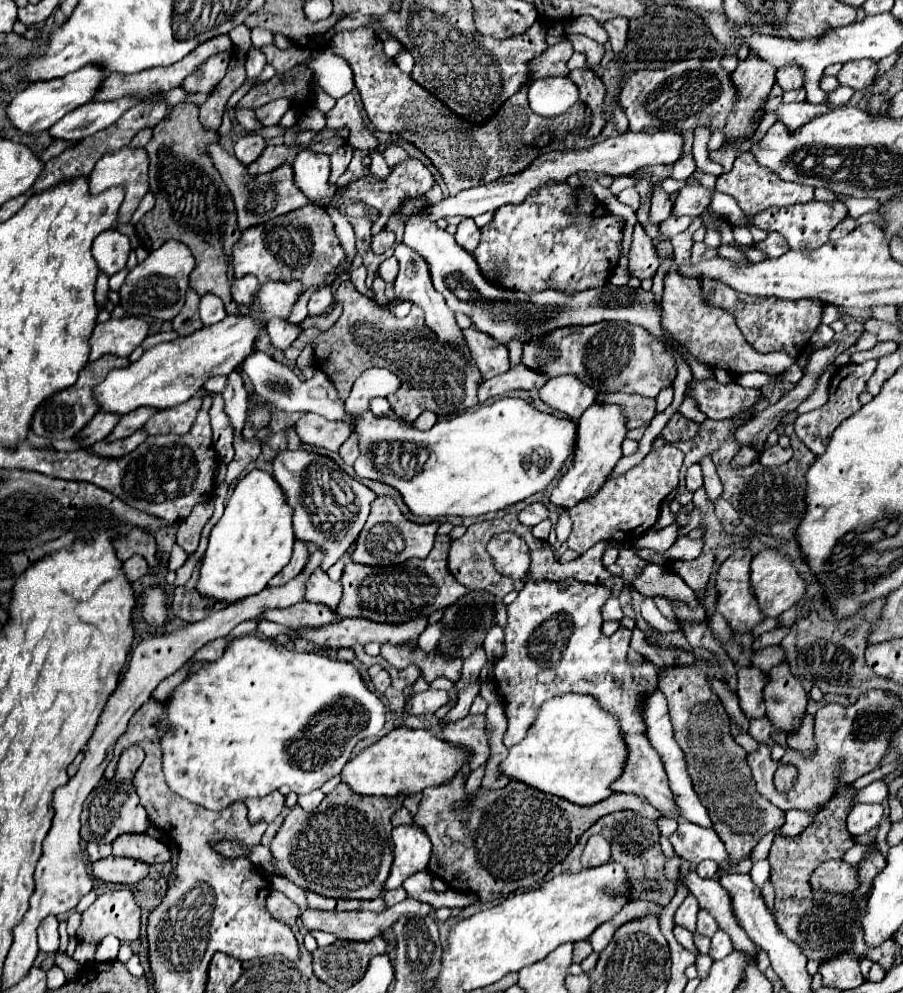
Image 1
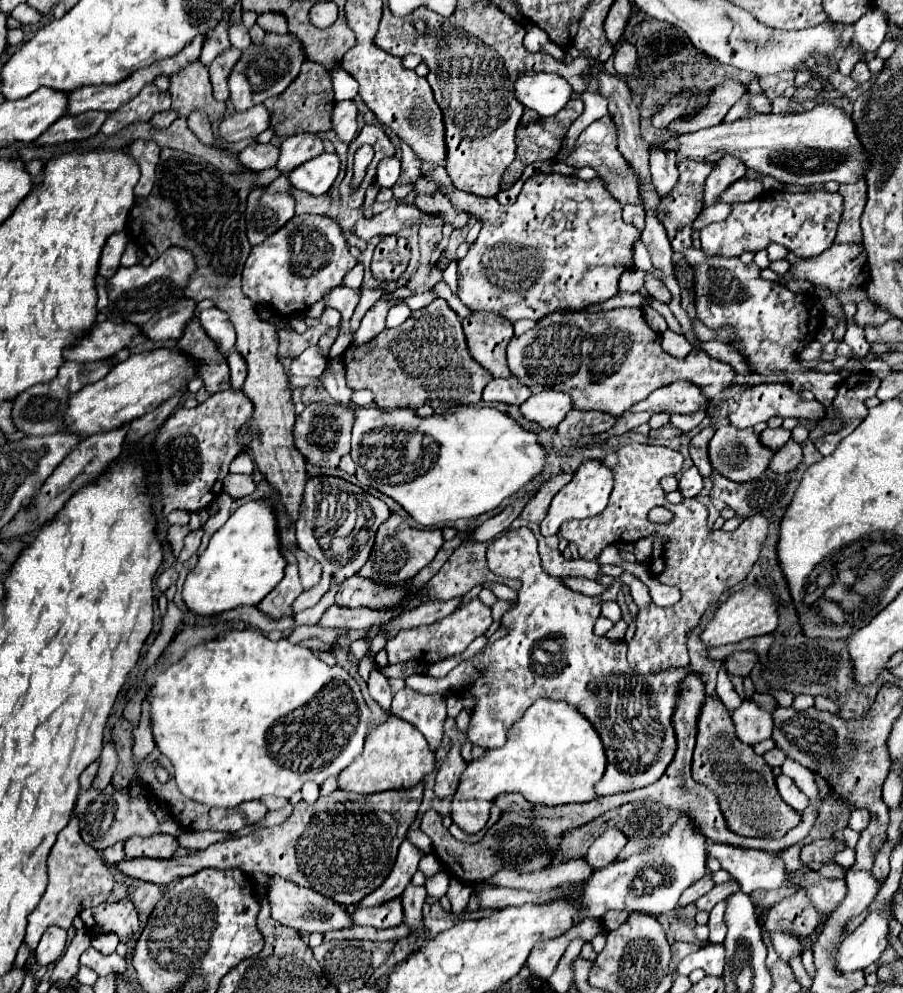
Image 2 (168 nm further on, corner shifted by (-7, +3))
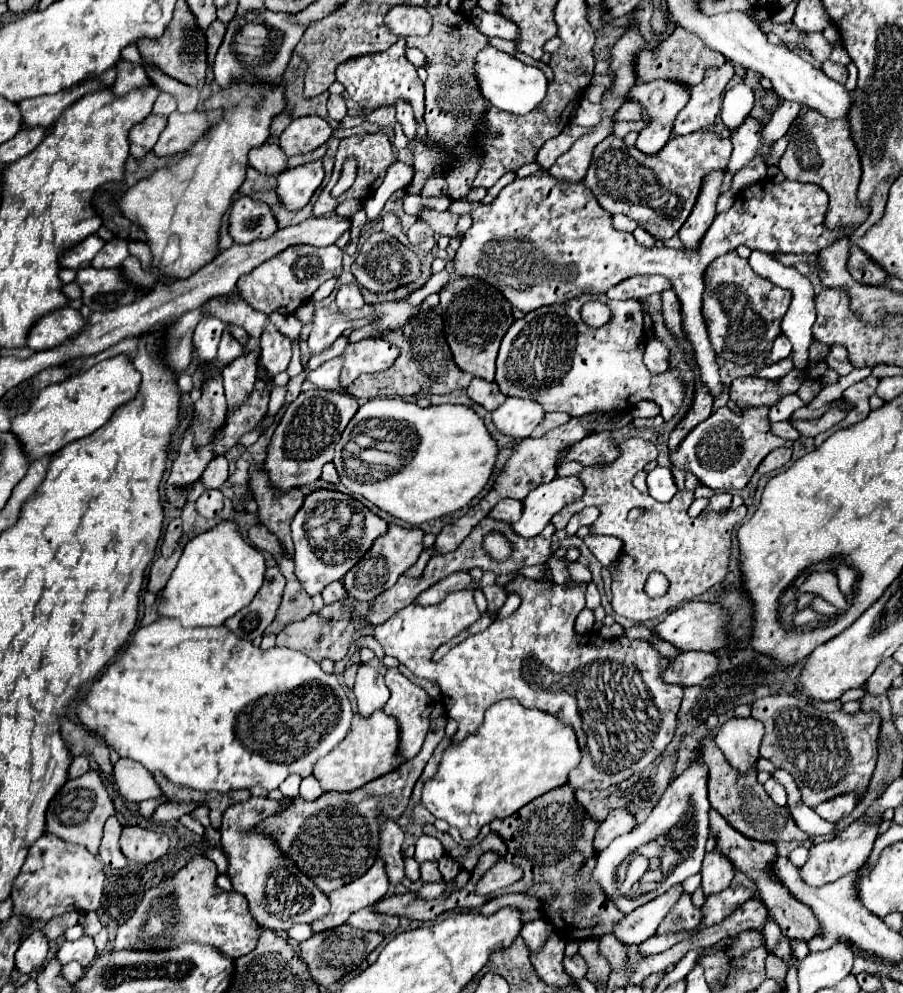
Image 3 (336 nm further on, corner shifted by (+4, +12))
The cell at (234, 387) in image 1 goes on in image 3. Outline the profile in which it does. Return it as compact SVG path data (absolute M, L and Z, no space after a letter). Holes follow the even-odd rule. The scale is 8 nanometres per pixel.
M226 330L226 332L222 334L222 340L220 340L220 348L218 348L216 360L218 360L222 366L226 366L226 364L234 362L234 358L238 358L238 356L242 356L242 354L244 354L244 350L242 350L240 342L234 340L232 334Z

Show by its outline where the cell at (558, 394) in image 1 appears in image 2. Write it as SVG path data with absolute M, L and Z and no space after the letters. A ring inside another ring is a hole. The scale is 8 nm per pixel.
M537 393L519 407L521 415L541 425L541 429L555 429L571 409L569 393Z

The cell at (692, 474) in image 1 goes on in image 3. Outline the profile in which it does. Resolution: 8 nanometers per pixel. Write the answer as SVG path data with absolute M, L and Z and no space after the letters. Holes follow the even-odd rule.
M656 466L652 472L648 472L648 492L658 502L670 502L676 494L676 482L670 468Z

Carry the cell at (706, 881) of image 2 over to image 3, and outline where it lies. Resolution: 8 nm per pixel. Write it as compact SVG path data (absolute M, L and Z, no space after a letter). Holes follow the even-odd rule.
M674 884L674 888L666 890L662 896L626 914L624 920L620 920L612 932L624 944L642 944L644 940L656 934L660 922L668 916L668 912L674 908L682 894L684 894L682 884Z

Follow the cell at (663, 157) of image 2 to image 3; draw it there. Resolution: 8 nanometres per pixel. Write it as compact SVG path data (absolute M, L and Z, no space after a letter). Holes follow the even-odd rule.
M668 80L636 84L632 90L634 90L634 100L638 100L650 116L648 128L638 134L636 148L642 154L654 156L668 142L674 118L686 106L690 92L682 88L682 84Z

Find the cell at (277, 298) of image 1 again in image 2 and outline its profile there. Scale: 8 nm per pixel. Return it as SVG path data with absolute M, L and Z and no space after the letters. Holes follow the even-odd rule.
M153 349L131 355L127 361L113 365L101 381L85 385L81 391L69 395L65 433L89 437L95 433L119 429L153 411L157 405L161 405L161 401L167 401L173 393L177 393L177 389L185 389L187 383L195 377L193 369L195 365L189 361L189 357L171 349Z

